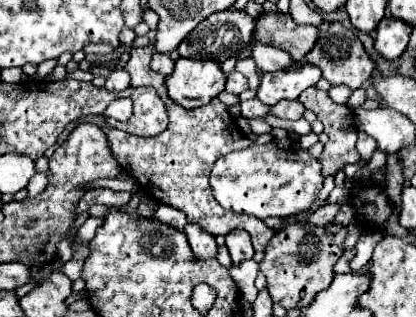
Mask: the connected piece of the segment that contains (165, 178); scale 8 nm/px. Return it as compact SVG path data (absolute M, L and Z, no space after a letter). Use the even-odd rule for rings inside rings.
M152 45L142 47L142 49L132 49L130 61L126 63L126 71L132 75L132 85L152 85L154 89L158 89L162 101L168 107L168 115L170 115L170 125L164 133L160 133L156 137L114 135L114 127L108 127L104 123L104 116L90 115L80 121L94 123L106 133L110 151L114 153L120 167L128 175L132 175L136 179L138 187L144 189L150 197L154 197L158 203L172 205L172 207L184 211L188 215L190 223L200 225L210 235L228 235L232 229L238 229L238 227L246 229L252 237L254 249L264 251L264 247L270 241L270 237L274 235L274 231L256 217L246 217L246 215L238 215L238 213L230 213L230 211L222 209L212 195L208 177L210 177L210 169L218 157L222 157L230 151L236 151L236 149L246 149L256 143L266 143L272 139L272 135L264 133L256 141L250 141L244 133L238 131L234 119L230 117L226 105L220 103L220 99L214 99L208 105L198 107L198 109L184 109L178 103L170 101L170 97L166 93L164 77L150 69L152 51L154 51Z

